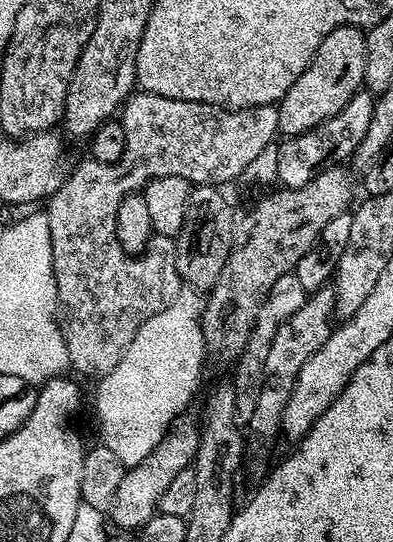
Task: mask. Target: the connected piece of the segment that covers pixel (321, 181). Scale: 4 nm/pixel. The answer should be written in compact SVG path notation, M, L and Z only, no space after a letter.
M342 166L323 168L316 174L316 178L312 178L312 182L299 188L282 186L279 189L279 192L264 197L243 220L241 217L234 234L234 248L228 254L228 262L224 270L220 270L220 278L216 278L216 286L209 289L205 297L202 310L202 333L207 353L211 357L237 358L245 352L246 343L254 329L256 314L260 314L260 306L268 290L276 286L280 277L289 276L295 271L297 263L318 243L318 237L322 235L324 226L327 226L332 218L336 218L351 207L350 195L354 192L353 186L350 185L350 176Z

